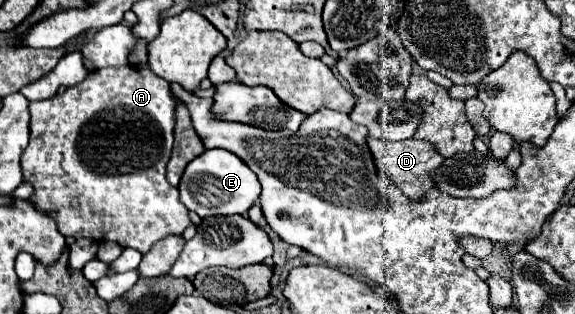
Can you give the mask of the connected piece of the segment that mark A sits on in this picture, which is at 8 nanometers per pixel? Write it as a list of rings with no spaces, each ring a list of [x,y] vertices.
[[[147,65],[141,67],[109,67],[109,69],[97,69],[95,73],[89,73],[89,77],[85,77],[83,83],[73,85],[69,89],[65,89],[65,93],[57,93],[51,99],[45,101],[33,101],[29,103],[29,129],[31,129],[31,137],[29,137],[29,145],[25,149],[25,153],[21,155],[21,171],[23,171],[23,181],[33,185],[33,195],[29,197],[29,203],[43,213],[49,213],[55,221],[57,221],[57,231],[63,237],[73,237],[73,239],[93,239],[97,243],[103,241],[115,241],[121,247],[131,247],[137,249],[139,253],[147,253],[151,249],[153,243],[165,239],[167,235],[181,235],[189,225],[189,211],[185,209],[185,205],[179,201],[179,191],[177,187],[169,185],[169,181],[165,179],[165,165],[171,157],[171,147],[173,147],[173,121],[175,121],[175,97],[171,95],[169,83],[161,77],[157,77]]]

